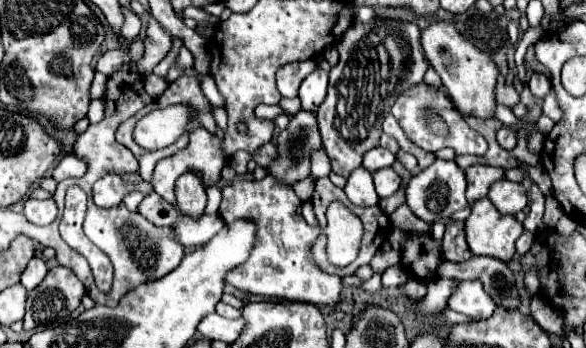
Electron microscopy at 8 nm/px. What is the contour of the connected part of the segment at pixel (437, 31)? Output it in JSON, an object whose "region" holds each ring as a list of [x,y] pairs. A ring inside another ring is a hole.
{"region":[[[443,20],[433,22],[429,28],[423,30],[421,44],[429,64],[441,76],[459,112],[477,116],[477,118],[493,118],[493,110],[495,110],[493,90],[495,90],[497,74],[499,74],[495,62],[487,54],[483,54],[479,48],[475,48],[467,38],[463,38],[453,24]]]}

